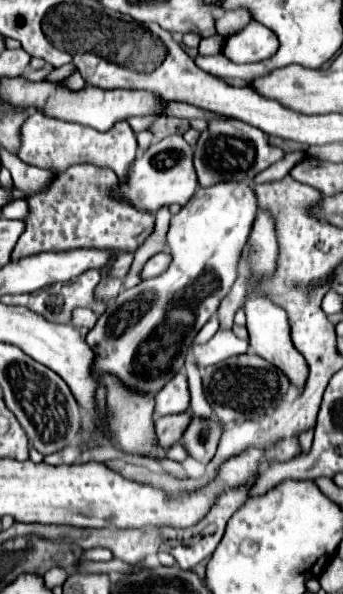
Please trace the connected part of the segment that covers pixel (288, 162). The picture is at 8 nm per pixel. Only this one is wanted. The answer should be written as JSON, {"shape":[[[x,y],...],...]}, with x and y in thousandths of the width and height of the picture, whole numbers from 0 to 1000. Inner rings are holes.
{"shape":[[[889,253],[831,256],[831,263],[825,263],[813,273],[790,276],[790,279],[784,279],[778,286],[767,286],[749,300],[738,300],[738,310],[732,310],[732,313],[778,310],[778,306],[808,306],[808,303],[831,300],[831,296],[848,290],[848,283],[854,283],[854,279],[860,279],[883,263],[895,263],[895,256],[889,256]]]}

